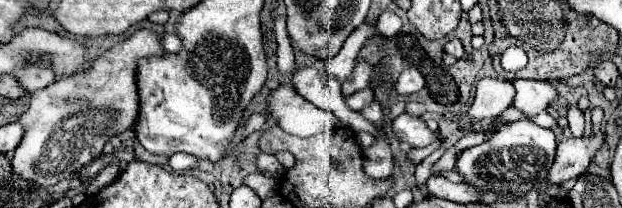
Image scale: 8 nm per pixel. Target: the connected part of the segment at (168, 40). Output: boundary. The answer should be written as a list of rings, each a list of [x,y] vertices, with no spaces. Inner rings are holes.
[[[164,32],[164,34],[162,34],[160,44],[166,48],[166,52],[178,52],[178,50],[182,48],[182,44],[180,44],[178,36],[176,36],[176,34],[168,34],[168,32]]]

